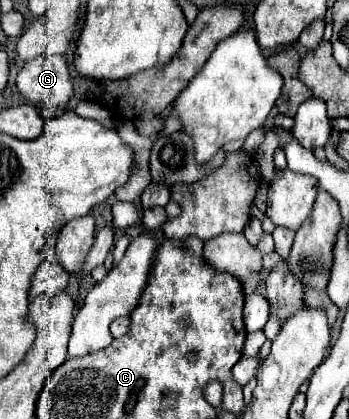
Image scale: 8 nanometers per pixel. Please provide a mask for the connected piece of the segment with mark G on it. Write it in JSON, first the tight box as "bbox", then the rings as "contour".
{"bbox":[16,55,74,107],"contour":[[[40,55],[28,61],[16,77],[16,87],[20,95],[34,105],[48,103],[62,107],[74,97],[68,65],[62,55]]]}

